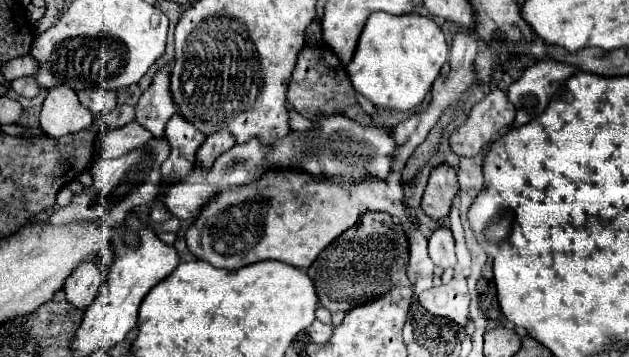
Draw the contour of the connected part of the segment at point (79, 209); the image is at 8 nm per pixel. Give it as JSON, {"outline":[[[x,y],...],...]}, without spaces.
{"outline":[[[152,136],[144,146],[132,148],[120,158],[96,160],[88,170],[94,178],[94,184],[90,188],[84,188],[82,194],[76,194],[66,208],[58,208],[48,220],[52,224],[66,224],[70,220],[100,220],[100,222],[106,220],[114,224],[118,220],[124,220],[134,206],[140,204],[152,206],[156,192],[162,184],[160,166],[168,158],[168,154],[170,154],[168,140],[164,136],[162,138]]]}

